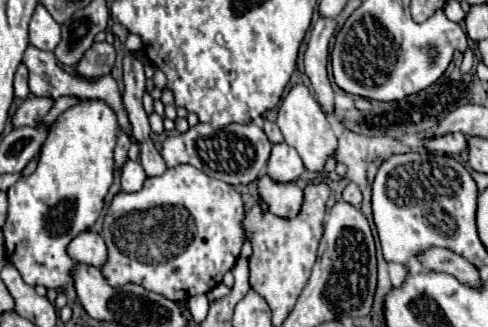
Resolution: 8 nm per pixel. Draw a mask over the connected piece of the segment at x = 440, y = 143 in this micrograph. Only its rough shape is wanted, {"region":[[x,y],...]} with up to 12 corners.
{"region":[[461,133],[445,137],[423,137],[429,151],[459,157],[467,151]]}

